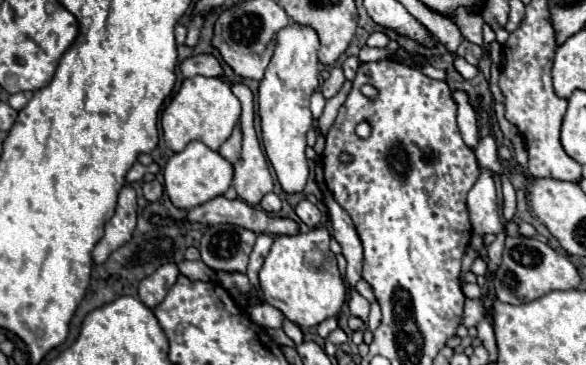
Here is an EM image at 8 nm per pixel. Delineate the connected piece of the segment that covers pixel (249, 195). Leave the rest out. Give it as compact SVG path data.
M232 85L232 91L240 99L240 103L242 103L240 123L242 123L242 135L244 135L240 159L234 163L234 181L232 181L232 187L236 189L238 197L244 203L256 207L262 201L262 197L274 189L274 181L272 181L272 175L270 175L270 169L268 169L266 155L262 153L262 147L260 147L256 131L254 131L254 97L252 97L252 91L246 85Z

